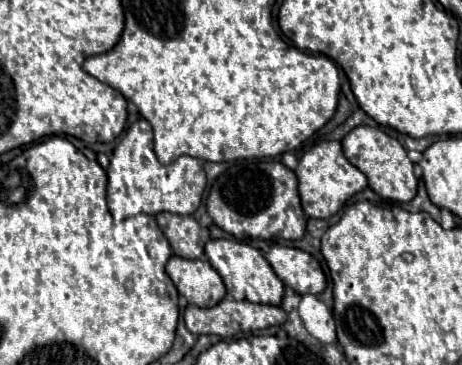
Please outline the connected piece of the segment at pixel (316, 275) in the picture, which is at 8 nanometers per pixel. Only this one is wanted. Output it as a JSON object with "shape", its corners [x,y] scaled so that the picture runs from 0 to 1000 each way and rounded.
{"shape":[[[595,668],[574,707],[604,767],[617,784],[630,784],[643,805],[695,805],[703,795],[703,751],[673,696]]]}

